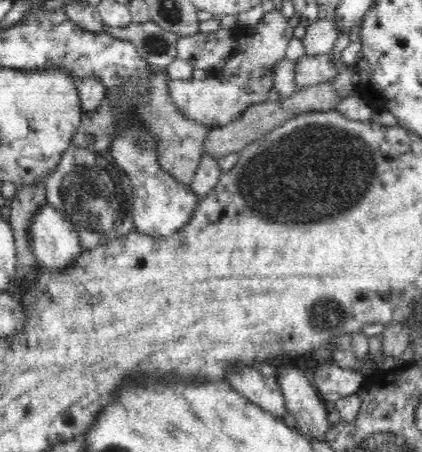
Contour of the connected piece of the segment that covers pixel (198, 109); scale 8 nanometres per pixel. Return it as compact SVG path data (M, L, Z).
M274 9L272 12L264 13L260 22L252 27L246 27L244 35L238 39L236 54L220 70L211 70L204 80L169 80L169 92L178 111L187 120L202 124L207 130L210 130L214 127L232 124L242 112L248 112L248 109L252 108L254 104L268 102L267 93L273 89L274 85L274 68L276 68L276 63L286 57L289 42L294 36L293 29L288 19L284 18L280 11Z

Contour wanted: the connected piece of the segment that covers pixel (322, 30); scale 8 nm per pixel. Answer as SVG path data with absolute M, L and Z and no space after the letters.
M330 18L318 19L312 24L306 24L306 33L302 44L307 56L330 54L338 39L338 27Z

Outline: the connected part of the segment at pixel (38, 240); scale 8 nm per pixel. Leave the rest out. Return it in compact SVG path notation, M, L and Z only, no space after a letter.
M47 200L39 206L31 218L28 230L29 236L31 236L31 251L48 271L60 272L71 267L77 256L84 251L84 246L79 243L79 233L76 231L76 226L70 222L66 215L62 215L54 209Z

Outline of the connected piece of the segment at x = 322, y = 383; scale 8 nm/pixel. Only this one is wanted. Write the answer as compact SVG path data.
M318 366L314 372L314 384L321 398L328 404L354 394L366 378L357 370L341 366Z

